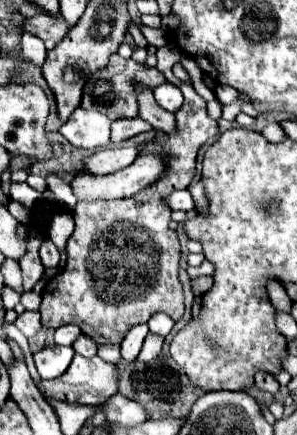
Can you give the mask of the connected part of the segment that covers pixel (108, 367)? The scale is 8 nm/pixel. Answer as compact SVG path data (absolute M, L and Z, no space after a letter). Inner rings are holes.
M74 355L70 369L66 369L66 373L58 379L50 379L44 381L40 379L36 383L36 387L40 389L40 393L52 401L64 401L64 403L78 403L78 405L102 405L106 403L116 391L118 391L118 371L114 363L106 363L102 361L98 355L96 357L82 357L82 355Z

